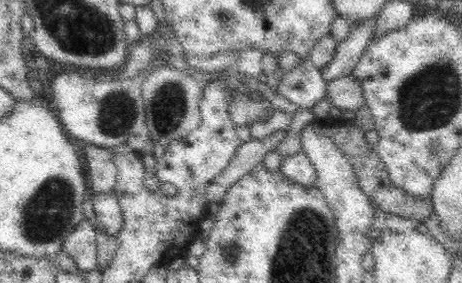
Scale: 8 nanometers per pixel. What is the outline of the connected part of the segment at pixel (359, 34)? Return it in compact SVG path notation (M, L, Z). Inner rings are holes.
M368 19L368 21L353 25L347 39L338 41L332 59L319 69L327 84L344 76L352 76L366 47L370 44L369 35L372 24L373 19Z

